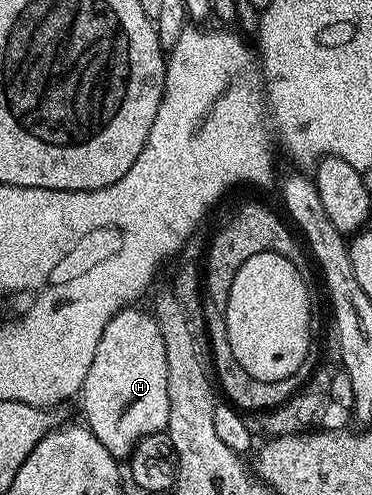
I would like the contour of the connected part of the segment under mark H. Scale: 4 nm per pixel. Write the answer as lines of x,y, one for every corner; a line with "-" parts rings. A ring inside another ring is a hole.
98,339
94,363
86,371
82,398
88,416
86,428
115,459
128,459
146,435
168,428
170,395
166,391
166,347
161,349
118,349
118,343

